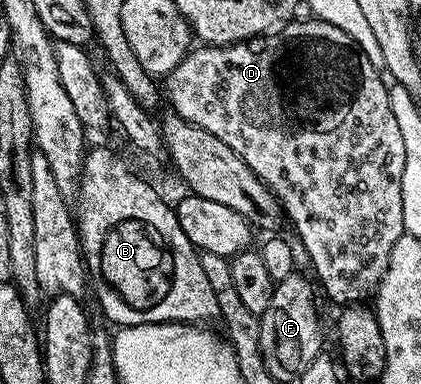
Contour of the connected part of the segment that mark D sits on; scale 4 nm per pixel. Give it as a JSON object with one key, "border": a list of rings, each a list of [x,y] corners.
{"border":[[[298,19],[290,20],[288,23],[280,26],[276,31],[259,37],[252,37],[249,41],[237,41],[234,45],[202,44],[200,47],[197,47],[201,49],[194,48],[192,51],[186,53],[184,59],[169,72],[168,77],[164,78],[163,89],[167,94],[167,101],[173,104],[170,105],[172,112],[179,114],[184,121],[191,123],[195,127],[203,127],[203,131],[211,131],[211,135],[215,135],[215,139],[223,139],[223,143],[227,143],[227,147],[231,147],[231,151],[235,151],[235,155],[239,155],[243,159],[243,163],[247,163],[247,167],[251,167],[251,171],[255,171],[255,175],[259,175],[259,179],[263,179],[265,186],[277,196],[277,201],[281,204],[284,216],[287,218],[288,224],[289,221],[293,224],[292,232],[300,237],[303,247],[309,256],[309,265],[311,269],[317,272],[317,277],[321,280],[321,285],[325,288],[326,295],[337,304],[337,307],[359,305],[368,302],[368,297],[370,300],[370,298],[376,294],[379,283],[387,271],[387,263],[391,259],[391,251],[395,247],[395,243],[405,233],[405,224],[403,223],[403,167],[405,166],[403,135],[399,131],[399,122],[395,120],[395,111],[391,111],[389,85],[387,84],[386,78],[379,72],[378,66],[373,65],[371,59],[367,59],[367,55],[363,55],[363,51],[353,42],[351,35],[347,35],[347,31],[339,31],[339,27],[331,27],[331,23],[327,23],[326,21],[316,19],[308,19],[309,21],[297,20]]]}

